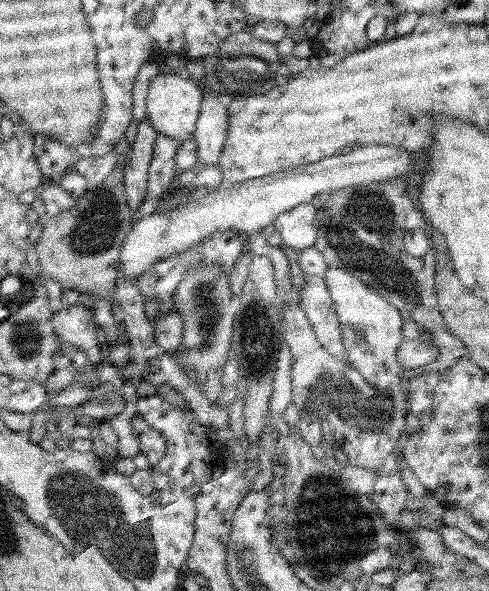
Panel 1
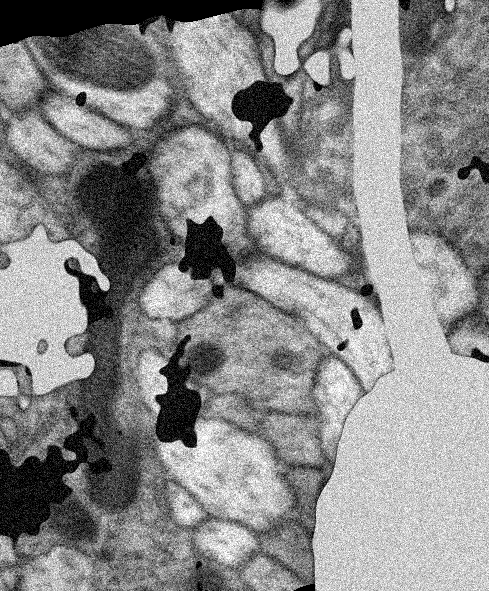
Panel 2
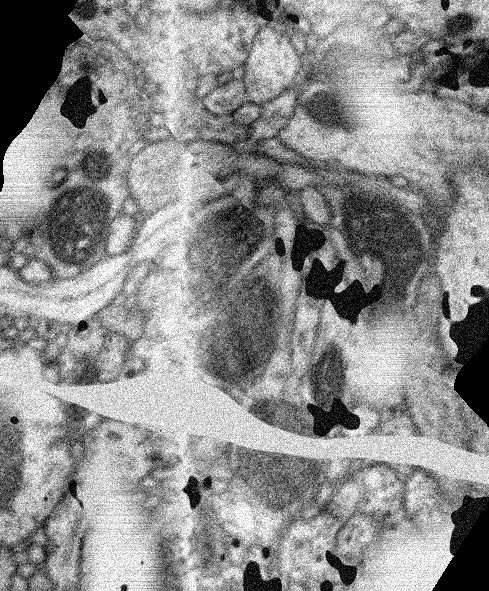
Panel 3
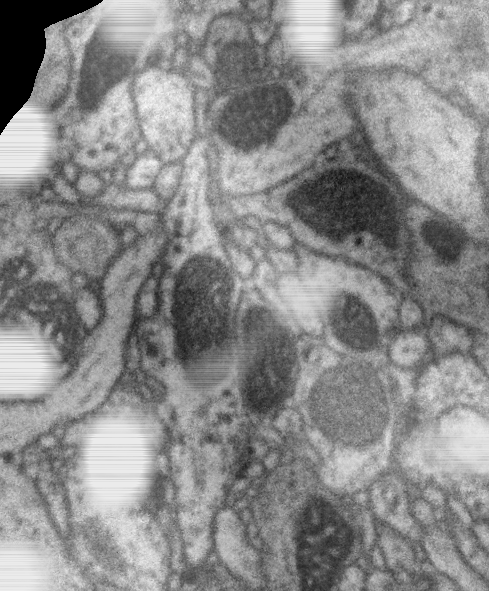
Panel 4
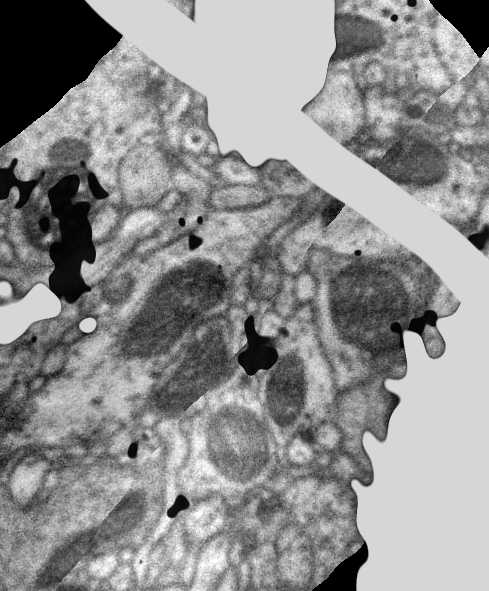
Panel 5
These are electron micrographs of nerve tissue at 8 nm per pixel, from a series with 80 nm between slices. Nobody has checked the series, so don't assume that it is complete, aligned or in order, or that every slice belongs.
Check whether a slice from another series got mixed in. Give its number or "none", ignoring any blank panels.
2

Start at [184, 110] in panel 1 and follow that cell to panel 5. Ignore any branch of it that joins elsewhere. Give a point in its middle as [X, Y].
[336, 109]

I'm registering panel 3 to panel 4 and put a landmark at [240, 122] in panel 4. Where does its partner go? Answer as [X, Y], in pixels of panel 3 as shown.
[319, 107]

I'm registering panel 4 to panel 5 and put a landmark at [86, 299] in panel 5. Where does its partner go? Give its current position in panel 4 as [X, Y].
[131, 371]

